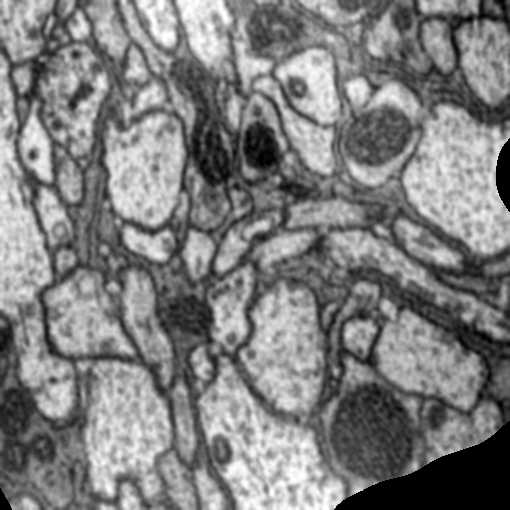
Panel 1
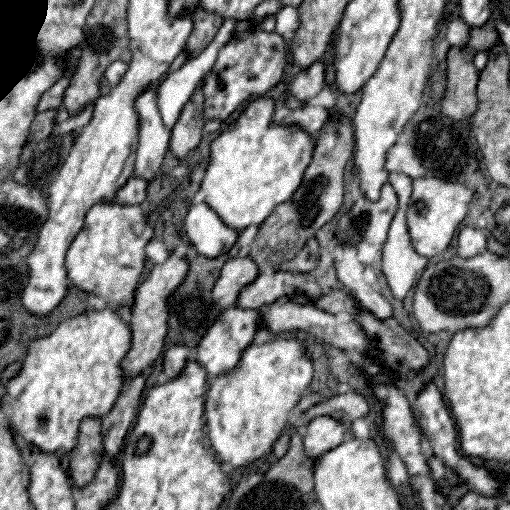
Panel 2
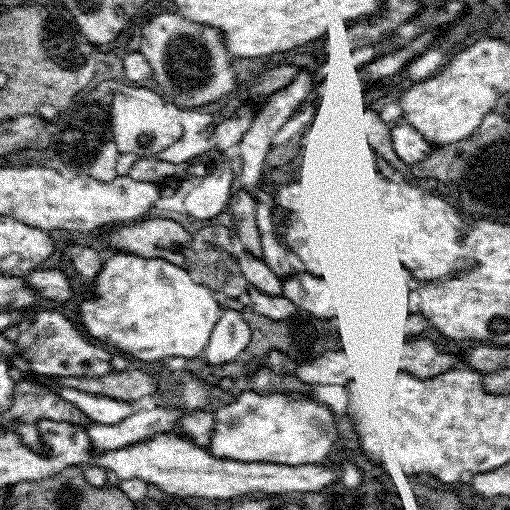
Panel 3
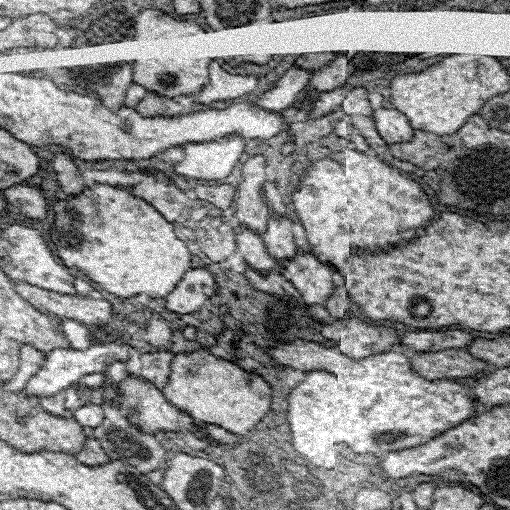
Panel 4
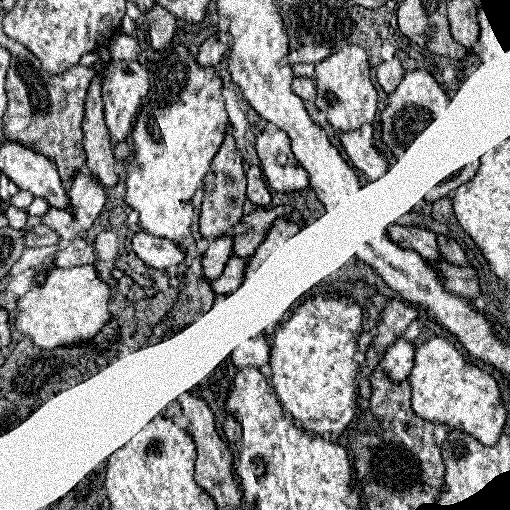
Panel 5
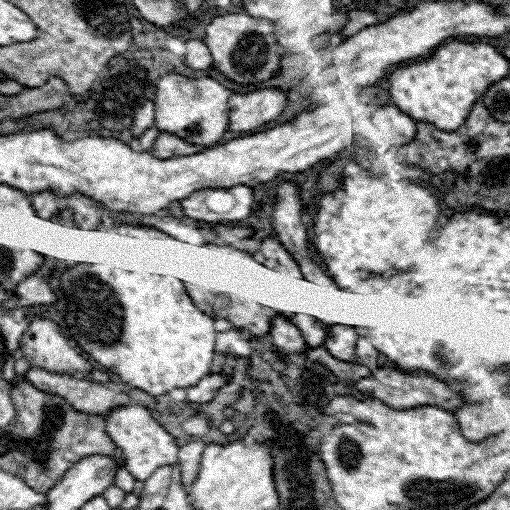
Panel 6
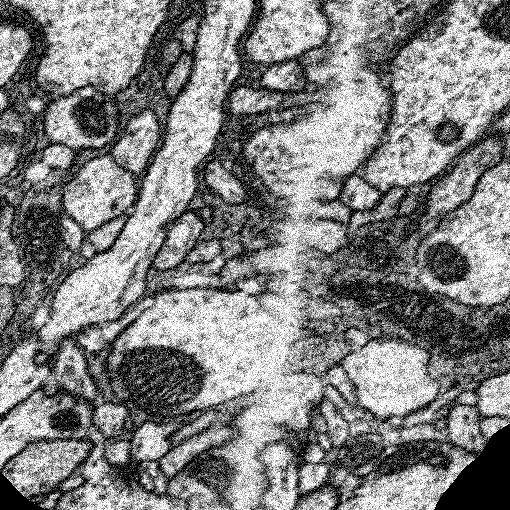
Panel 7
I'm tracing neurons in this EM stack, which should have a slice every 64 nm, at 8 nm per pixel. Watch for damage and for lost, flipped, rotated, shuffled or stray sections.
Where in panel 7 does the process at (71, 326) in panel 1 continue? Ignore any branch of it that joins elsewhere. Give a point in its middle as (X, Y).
(392, 379)

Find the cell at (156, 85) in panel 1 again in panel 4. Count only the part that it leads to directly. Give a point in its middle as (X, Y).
(68, 175)

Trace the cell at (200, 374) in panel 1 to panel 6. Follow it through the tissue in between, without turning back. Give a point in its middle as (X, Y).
(368, 386)

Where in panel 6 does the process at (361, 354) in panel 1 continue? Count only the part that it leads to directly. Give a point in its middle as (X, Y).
(398, 130)

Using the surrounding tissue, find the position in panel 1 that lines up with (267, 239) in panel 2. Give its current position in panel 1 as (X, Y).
(195, 210)

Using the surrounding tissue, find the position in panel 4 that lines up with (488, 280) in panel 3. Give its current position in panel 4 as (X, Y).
(422, 260)

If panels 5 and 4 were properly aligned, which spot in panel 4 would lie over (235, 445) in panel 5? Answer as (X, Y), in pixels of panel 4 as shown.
(352, 313)

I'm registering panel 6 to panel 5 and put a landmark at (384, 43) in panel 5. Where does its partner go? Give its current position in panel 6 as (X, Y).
(169, 49)

